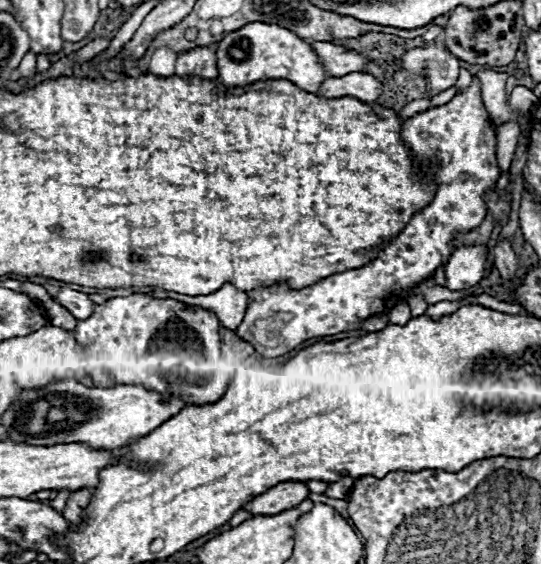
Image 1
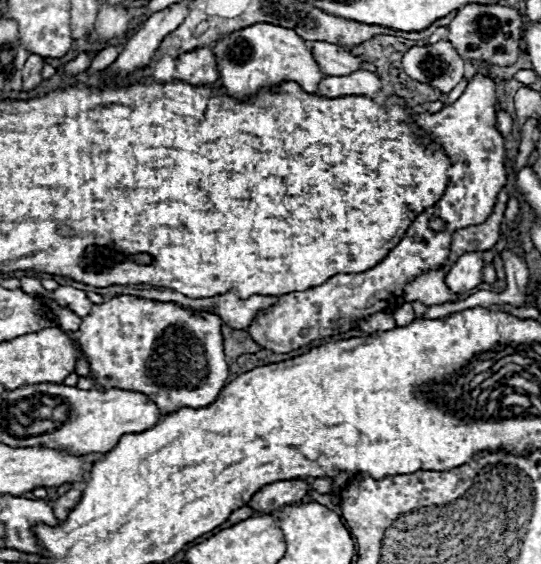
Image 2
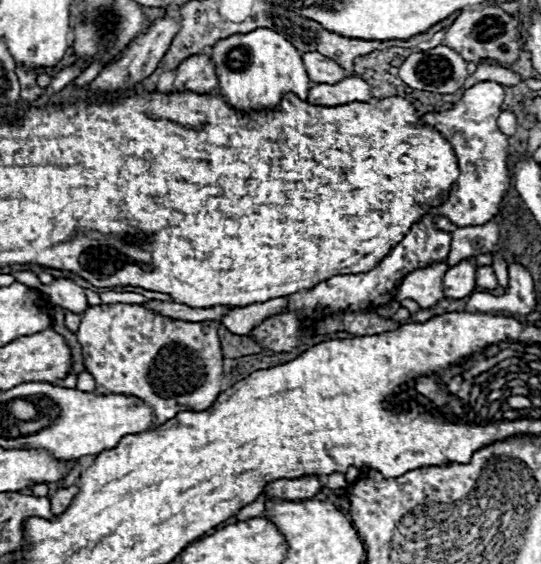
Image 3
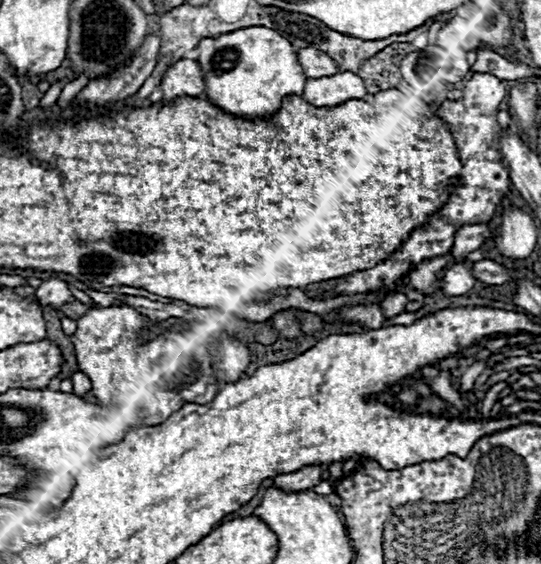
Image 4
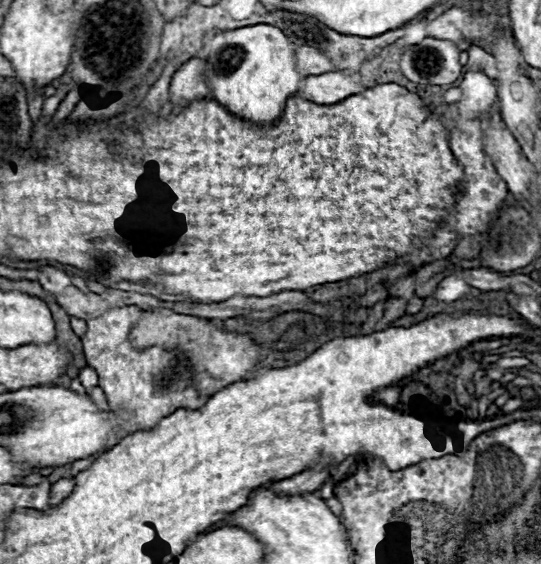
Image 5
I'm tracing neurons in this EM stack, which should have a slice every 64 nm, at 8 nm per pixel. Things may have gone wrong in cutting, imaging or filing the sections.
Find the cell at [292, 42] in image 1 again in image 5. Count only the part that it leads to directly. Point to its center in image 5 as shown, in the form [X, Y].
[253, 71]

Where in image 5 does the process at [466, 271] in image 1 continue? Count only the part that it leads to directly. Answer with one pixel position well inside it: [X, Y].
[451, 289]

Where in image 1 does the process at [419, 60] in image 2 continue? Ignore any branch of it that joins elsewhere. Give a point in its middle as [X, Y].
[435, 62]

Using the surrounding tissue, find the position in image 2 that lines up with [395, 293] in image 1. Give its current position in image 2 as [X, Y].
[400, 293]

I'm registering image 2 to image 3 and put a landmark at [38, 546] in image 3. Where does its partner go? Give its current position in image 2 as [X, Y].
[37, 547]

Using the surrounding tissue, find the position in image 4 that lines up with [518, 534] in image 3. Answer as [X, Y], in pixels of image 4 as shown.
[513, 534]

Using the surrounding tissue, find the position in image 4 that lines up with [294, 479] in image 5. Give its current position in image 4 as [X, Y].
[297, 473]

